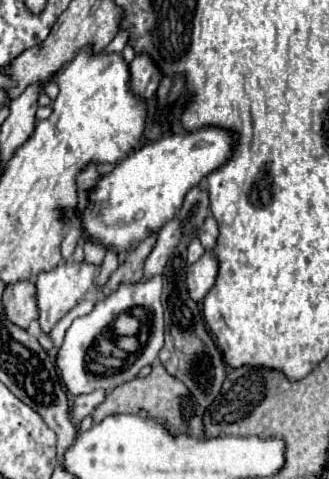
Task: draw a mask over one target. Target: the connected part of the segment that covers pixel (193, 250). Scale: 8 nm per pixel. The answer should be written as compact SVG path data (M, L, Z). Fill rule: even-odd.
M194 237L194 239L192 239L192 243L188 245L188 265L192 265L194 261L198 261L198 259L202 257L202 253L204 253L204 247L202 247L200 239L198 239L198 237Z

